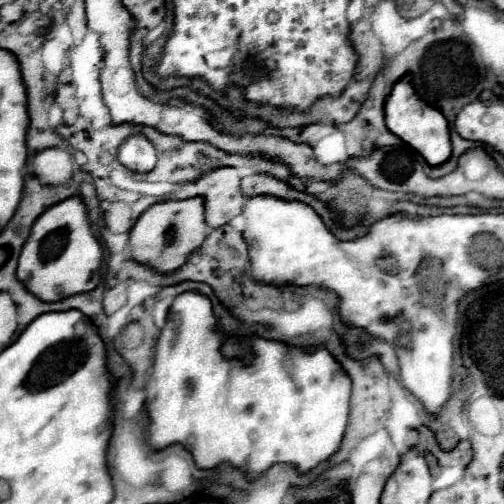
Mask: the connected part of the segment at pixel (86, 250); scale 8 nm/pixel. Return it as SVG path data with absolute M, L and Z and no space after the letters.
M70 196L50 206L34 222L18 260L18 278L24 280L26 288L34 296L40 296L40 300L56 302L72 294L94 290L100 282L100 264L102 246L92 234L86 204L80 196Z

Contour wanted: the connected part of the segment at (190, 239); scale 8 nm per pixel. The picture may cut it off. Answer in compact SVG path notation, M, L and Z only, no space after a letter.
M194 196L186 200L166 200L152 204L140 214L134 228L130 230L130 250L136 262L150 266L156 272L174 272L184 264L188 252L194 252L208 236L210 226L204 220L204 198Z

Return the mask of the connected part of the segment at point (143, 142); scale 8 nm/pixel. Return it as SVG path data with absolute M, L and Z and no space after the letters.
M130 134L118 148L118 160L134 172L150 172L156 166L156 148L144 134Z

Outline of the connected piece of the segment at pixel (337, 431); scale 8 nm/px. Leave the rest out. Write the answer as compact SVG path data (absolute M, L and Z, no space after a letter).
M188 290L174 298L166 326L160 330L154 348L154 372L146 390L146 406L150 414L150 444L160 450L174 442L184 444L200 468L214 468L220 462L230 462L250 476L258 476L276 462L294 464L300 472L308 472L316 464L328 460L342 442L348 422L348 400L352 380L336 362L332 352L318 344L312 350L290 346L278 340L250 336L254 350L250 364L228 360L220 348L228 334L218 328L218 318L212 310L212 300L200 292Z

